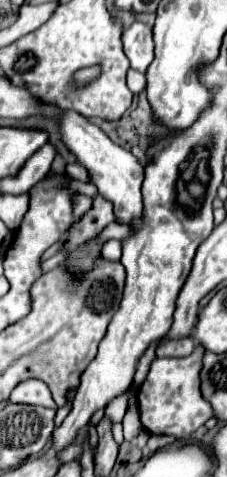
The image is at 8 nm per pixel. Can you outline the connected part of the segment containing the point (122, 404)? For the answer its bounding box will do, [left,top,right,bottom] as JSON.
[105,386,134,423]

